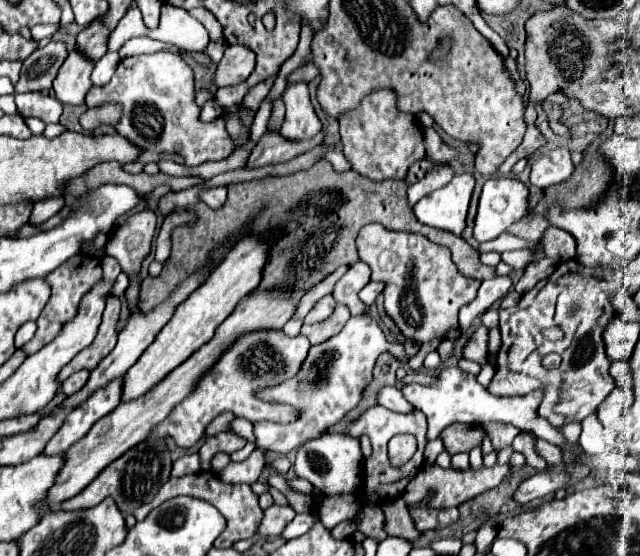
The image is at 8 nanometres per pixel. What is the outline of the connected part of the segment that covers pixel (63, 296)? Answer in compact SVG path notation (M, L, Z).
M78 254L78 258L70 258L70 262L64 262L62 266L58 266L56 270L52 270L48 276L46 276L46 282L50 284L52 288L52 296L46 304L46 308L42 310L40 318L38 318L38 330L36 330L36 336L22 348L26 354L34 354L38 352L46 342L54 340L58 336L58 330L60 330L60 324L70 320L74 316L74 310L78 308L78 302L82 298L82 294L86 294L86 290L90 290L98 278L102 278L102 268L100 268L100 260L92 258L92 256L86 256L86 254Z

